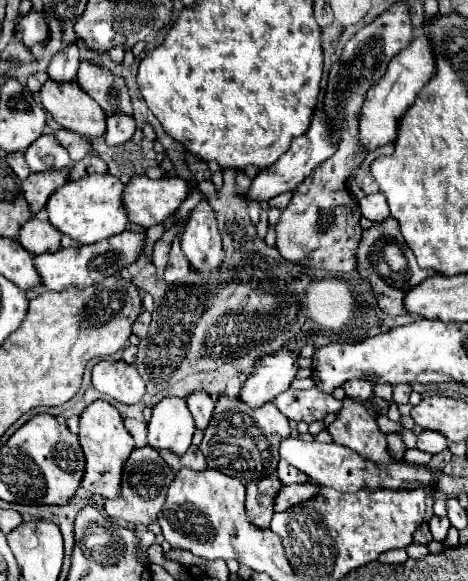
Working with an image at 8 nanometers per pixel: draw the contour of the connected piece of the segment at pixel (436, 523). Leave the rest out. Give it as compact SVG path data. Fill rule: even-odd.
M432 516L428 524L430 524L430 530L432 530L434 540L444 542L444 538L446 538L446 534L448 534L448 530L450 530L450 522L448 522L448 518L438 518L438 516Z

